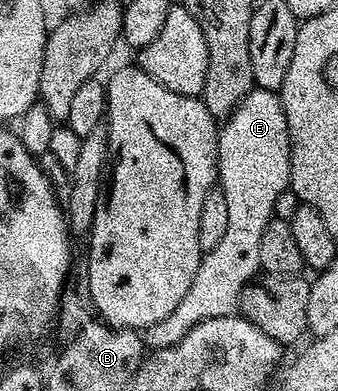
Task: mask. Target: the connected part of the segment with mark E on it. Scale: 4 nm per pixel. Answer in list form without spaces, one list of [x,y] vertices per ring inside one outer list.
[[[255,86],[217,133],[217,178],[223,198],[227,198],[227,230],[219,246],[202,255],[195,282],[191,282],[191,290],[183,294],[183,302],[171,310],[166,320],[144,329],[144,343],[150,349],[175,346],[192,328],[199,326],[199,322],[231,316],[238,311],[249,281],[261,272],[259,249],[263,230],[267,230],[267,222],[275,218],[276,198],[289,188],[290,170],[289,131],[281,97],[277,92]]]

